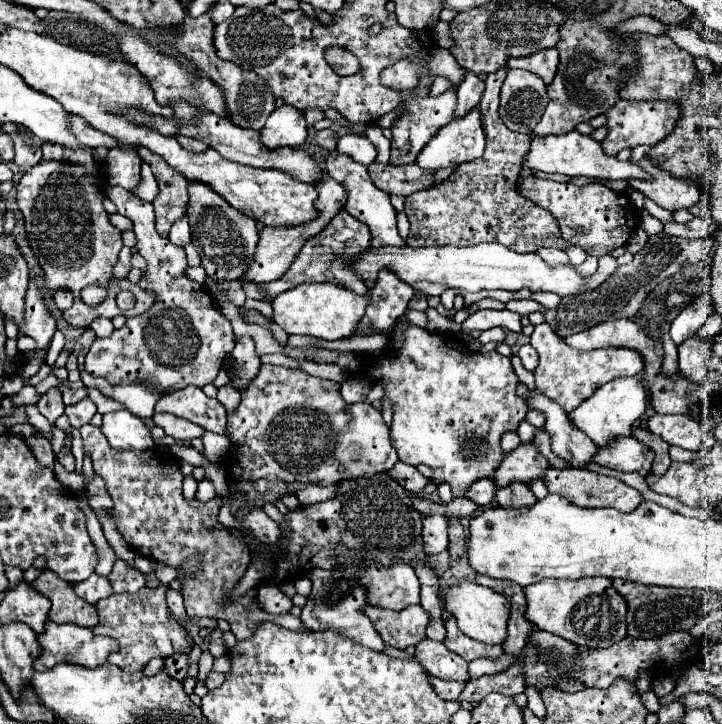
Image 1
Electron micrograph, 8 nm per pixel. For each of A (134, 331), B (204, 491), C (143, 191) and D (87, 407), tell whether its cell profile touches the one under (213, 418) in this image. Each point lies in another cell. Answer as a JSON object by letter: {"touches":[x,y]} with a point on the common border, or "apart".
{"A":{"touches":[183,387]},"B":"apart","C":"apart","D":"apart"}

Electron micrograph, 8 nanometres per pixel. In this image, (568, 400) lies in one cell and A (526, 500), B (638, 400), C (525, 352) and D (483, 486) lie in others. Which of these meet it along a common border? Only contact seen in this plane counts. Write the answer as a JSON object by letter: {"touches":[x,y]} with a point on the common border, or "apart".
{"A":"apart","B":{"touches":[601,385]},"C":{"touches":[537,356]},"D":"apart"}

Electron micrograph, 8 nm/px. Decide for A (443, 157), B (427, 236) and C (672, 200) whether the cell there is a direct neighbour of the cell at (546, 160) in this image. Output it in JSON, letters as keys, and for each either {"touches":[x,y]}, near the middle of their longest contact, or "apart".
{"A":"apart","B":{"touches":[528,152]},"C":{"touches":[646,171]}}

